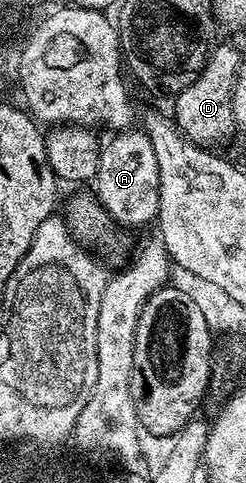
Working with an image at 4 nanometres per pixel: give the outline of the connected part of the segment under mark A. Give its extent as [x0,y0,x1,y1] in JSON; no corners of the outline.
[96,130,160,229]

